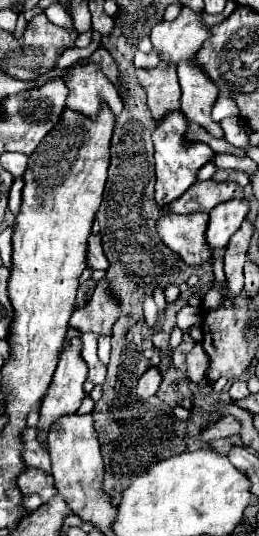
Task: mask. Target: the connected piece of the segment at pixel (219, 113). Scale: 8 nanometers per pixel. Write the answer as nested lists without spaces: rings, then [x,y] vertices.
[[[220,97],[213,106],[211,117],[213,121],[219,123],[227,117],[240,118],[240,113],[233,99],[229,97]]]

